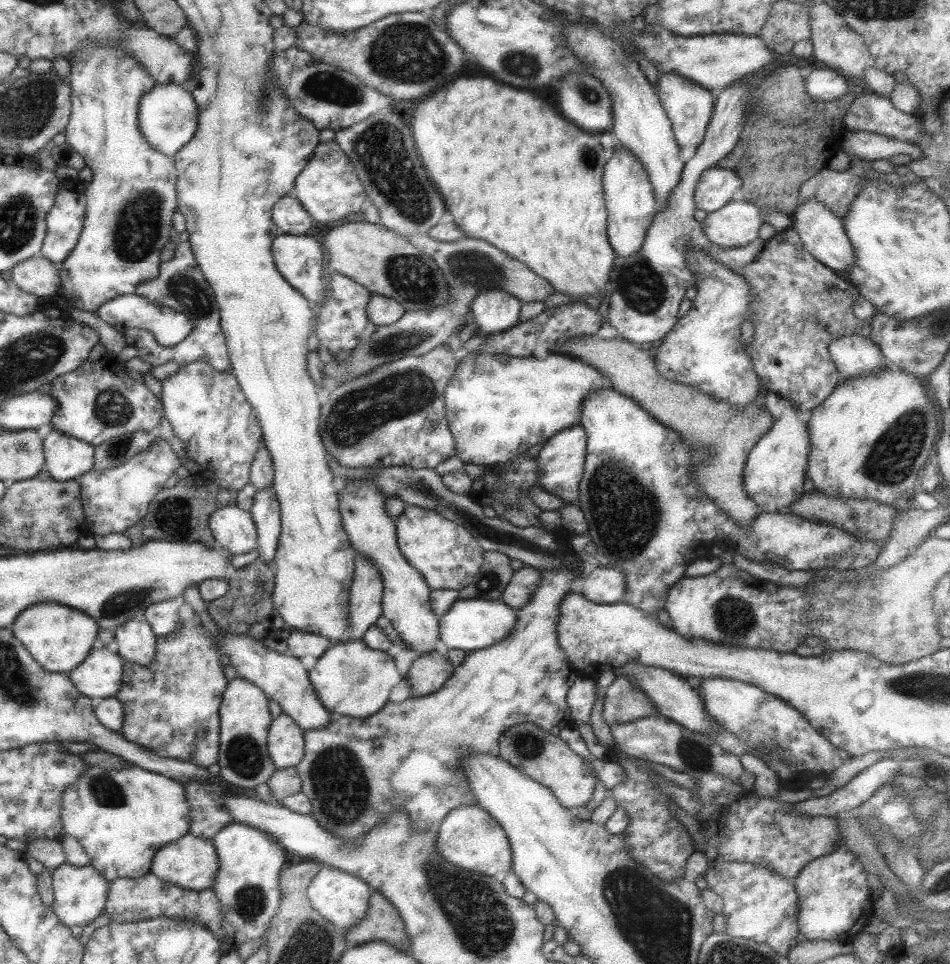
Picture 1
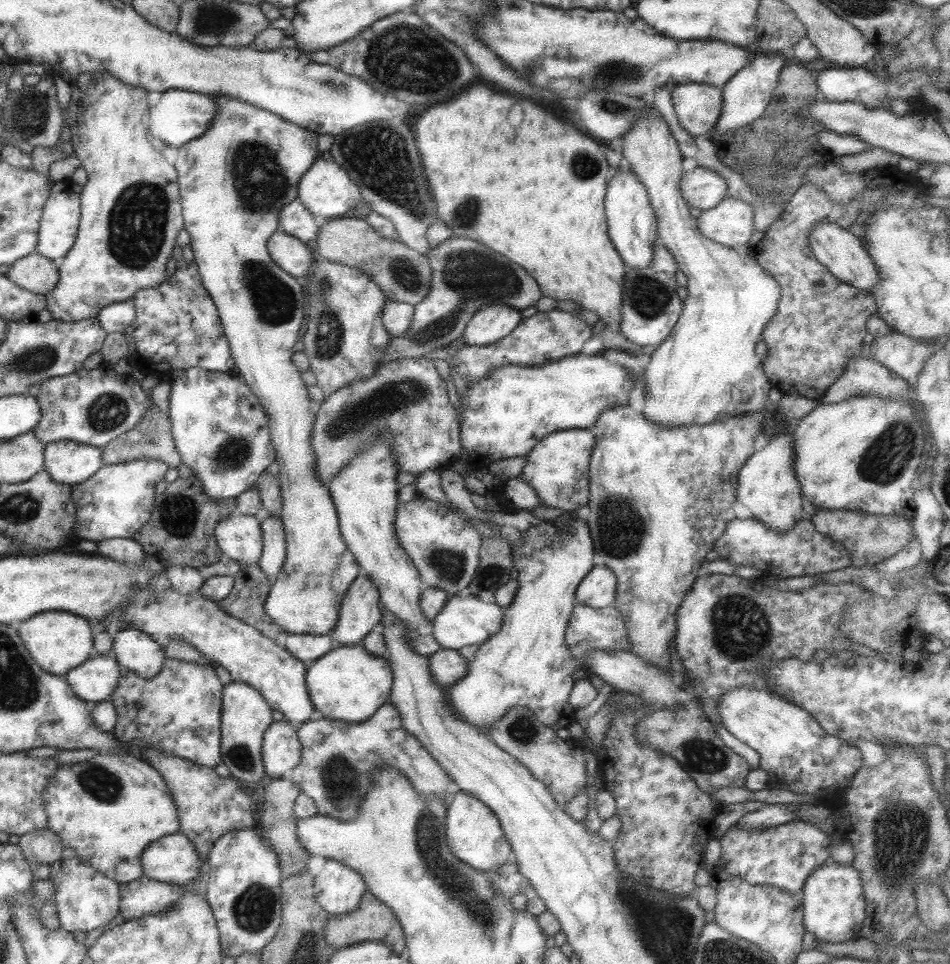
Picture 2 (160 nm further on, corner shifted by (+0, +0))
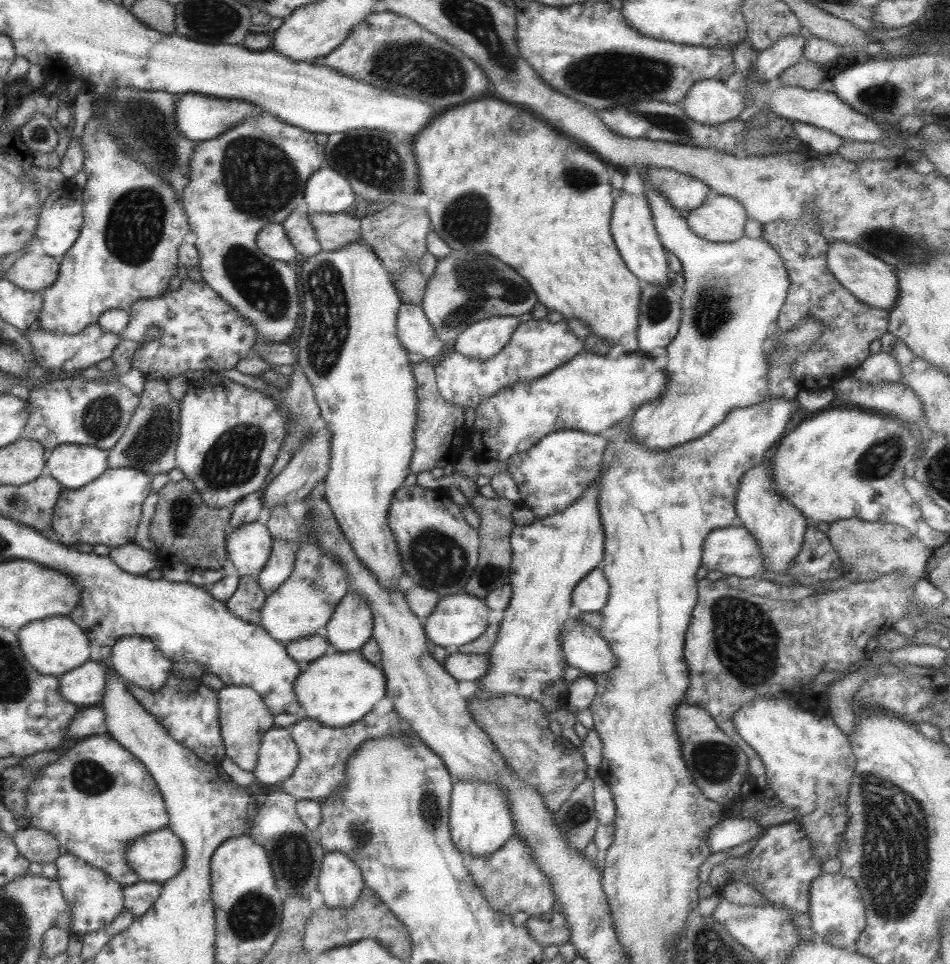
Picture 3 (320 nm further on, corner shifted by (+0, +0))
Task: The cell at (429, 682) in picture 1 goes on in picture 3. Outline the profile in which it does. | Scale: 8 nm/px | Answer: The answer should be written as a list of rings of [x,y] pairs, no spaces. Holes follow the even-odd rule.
[[[450,649],[442,667],[459,682],[475,682],[488,671],[488,658],[486,654],[461,654]]]

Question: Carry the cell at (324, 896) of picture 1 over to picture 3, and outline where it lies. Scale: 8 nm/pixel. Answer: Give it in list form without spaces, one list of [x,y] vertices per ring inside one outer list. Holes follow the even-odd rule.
[[[325,852],[316,878],[316,889],[329,908],[347,908],[364,887],[359,867],[347,855]]]

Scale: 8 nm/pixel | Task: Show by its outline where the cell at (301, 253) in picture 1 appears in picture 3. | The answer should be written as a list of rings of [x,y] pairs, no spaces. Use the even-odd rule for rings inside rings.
[[[280,223],[266,224],[257,234],[255,244],[261,254],[281,262],[283,266],[291,266],[291,262],[297,256]]]

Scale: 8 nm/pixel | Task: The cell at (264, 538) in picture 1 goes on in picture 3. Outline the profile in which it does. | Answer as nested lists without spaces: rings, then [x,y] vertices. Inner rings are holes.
[[[273,538],[268,559],[256,577],[257,585],[266,594],[277,590],[289,577],[294,565],[295,550],[280,538]]]

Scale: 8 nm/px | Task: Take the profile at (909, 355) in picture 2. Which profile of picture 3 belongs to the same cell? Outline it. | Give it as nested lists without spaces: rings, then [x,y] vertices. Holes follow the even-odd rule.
[[[880,350],[869,354],[853,371],[852,376],[863,386],[882,382],[897,383],[900,379],[899,365],[890,354]]]

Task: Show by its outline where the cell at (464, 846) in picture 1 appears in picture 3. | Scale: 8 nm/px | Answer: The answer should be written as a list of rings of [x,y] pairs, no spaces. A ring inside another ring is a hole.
[[[460,780],[452,783],[448,802],[448,829],[450,839],[470,858],[494,853],[514,830],[508,800],[499,785],[489,781]]]

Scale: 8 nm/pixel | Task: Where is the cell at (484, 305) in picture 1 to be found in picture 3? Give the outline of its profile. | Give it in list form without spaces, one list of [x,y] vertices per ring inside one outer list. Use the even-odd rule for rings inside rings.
[[[493,316],[485,318],[479,322],[470,324],[454,338],[453,350],[457,354],[462,354],[467,358],[491,358],[499,353],[507,344],[511,331],[519,324],[517,317],[513,316]]]

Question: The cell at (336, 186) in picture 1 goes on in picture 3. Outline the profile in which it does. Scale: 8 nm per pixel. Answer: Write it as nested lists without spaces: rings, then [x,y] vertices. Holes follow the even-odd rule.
[[[320,167],[307,179],[301,206],[307,214],[343,213],[353,204],[357,201],[348,180],[335,170]]]

